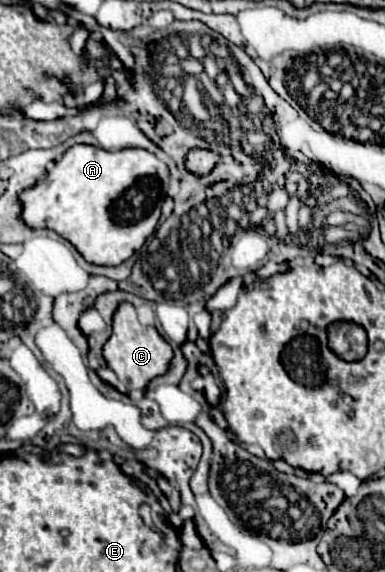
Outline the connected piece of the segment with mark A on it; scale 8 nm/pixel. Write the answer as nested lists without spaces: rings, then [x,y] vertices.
[[[73,145],[41,181],[21,191],[21,219],[31,229],[51,229],[59,233],[83,255],[87,263],[117,267],[139,251],[145,239],[155,231],[161,217],[161,199],[167,189],[167,175],[167,165],[145,149],[105,151],[93,145]]]

